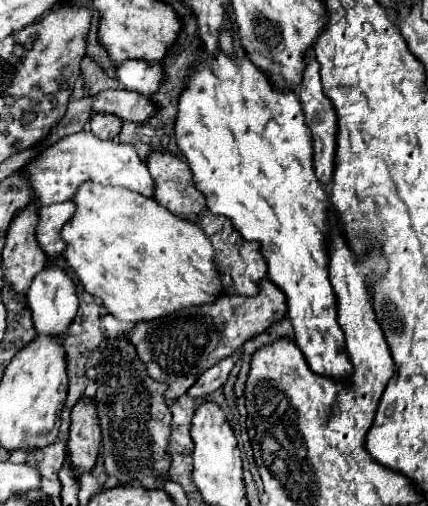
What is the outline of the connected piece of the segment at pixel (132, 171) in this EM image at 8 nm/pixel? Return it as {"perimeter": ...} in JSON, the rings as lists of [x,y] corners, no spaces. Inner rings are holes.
{"perimeter":[[[92,132],[70,134],[58,140],[56,144],[44,148],[38,156],[34,156],[30,162],[26,162],[20,168],[20,174],[30,184],[32,204],[40,208],[70,200],[78,184],[82,184],[84,180],[94,180],[94,182],[110,184],[110,186],[122,186],[148,198],[152,196],[152,190],[154,190],[154,182],[146,164],[142,164],[142,160],[138,158],[136,150],[130,144],[118,144],[114,140],[100,140]]]}

